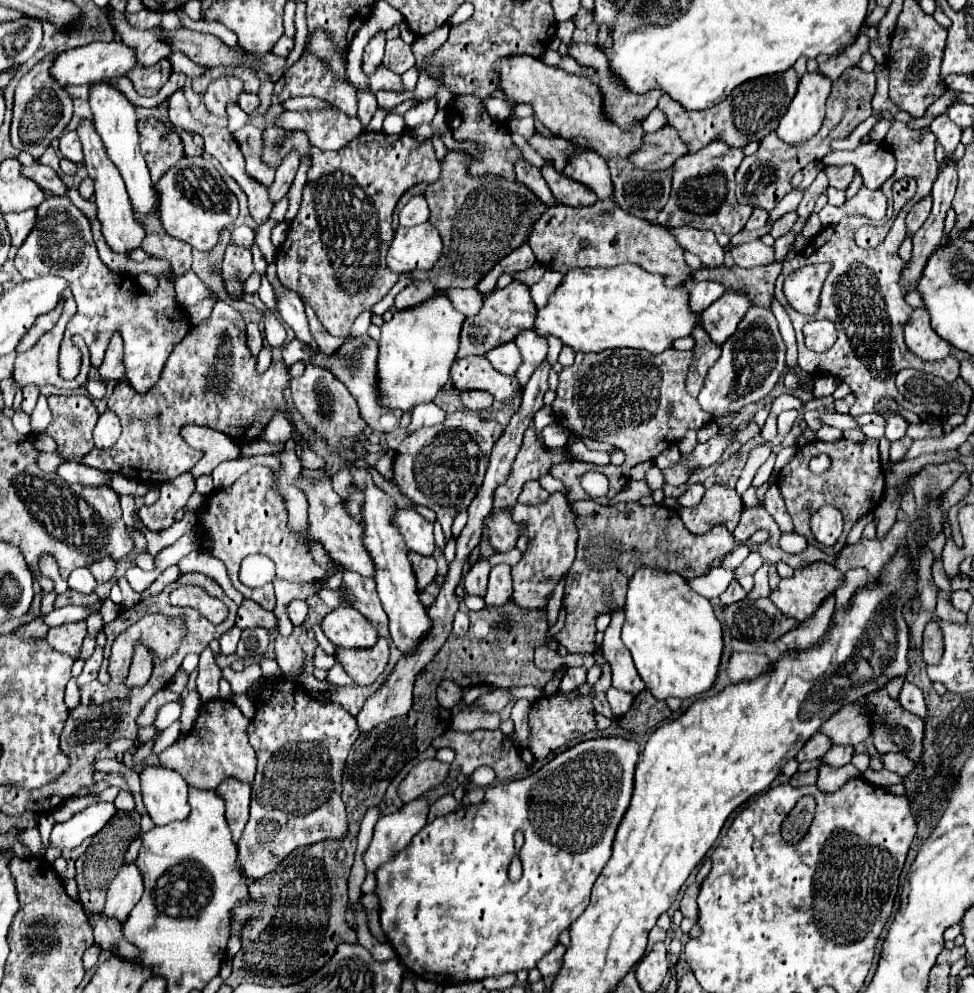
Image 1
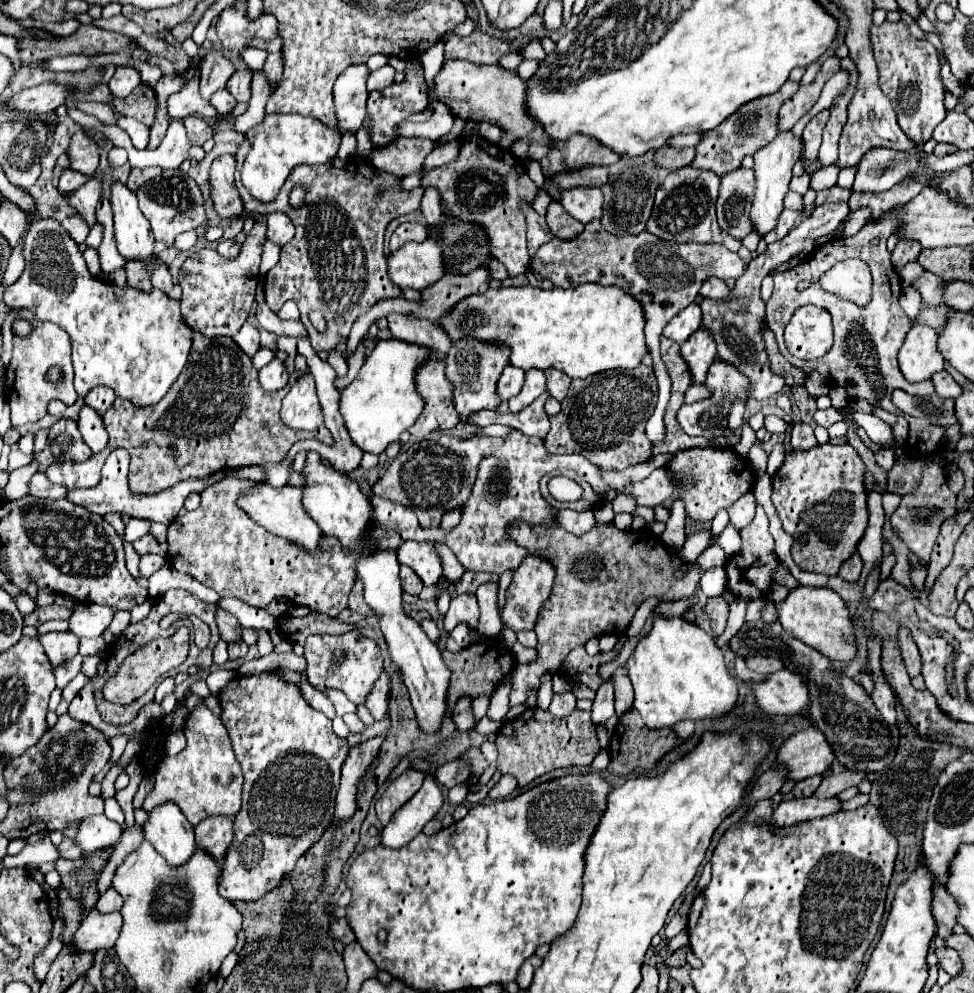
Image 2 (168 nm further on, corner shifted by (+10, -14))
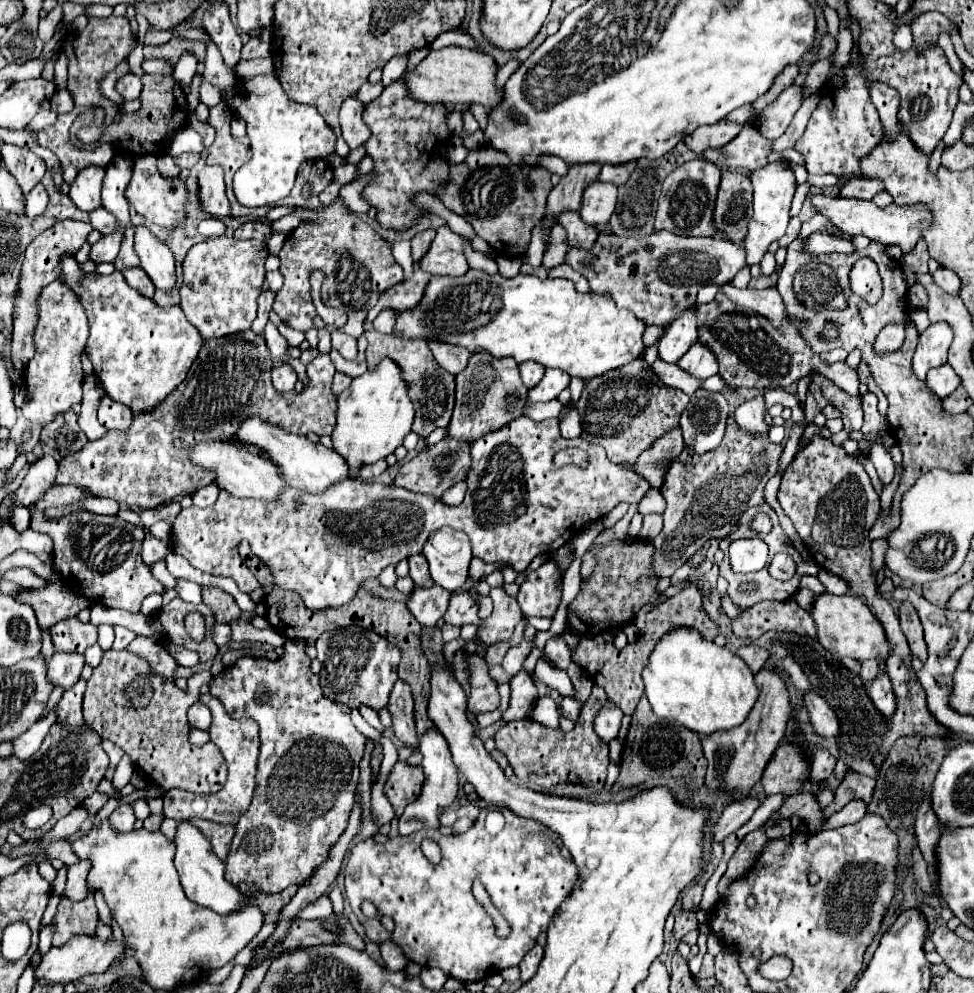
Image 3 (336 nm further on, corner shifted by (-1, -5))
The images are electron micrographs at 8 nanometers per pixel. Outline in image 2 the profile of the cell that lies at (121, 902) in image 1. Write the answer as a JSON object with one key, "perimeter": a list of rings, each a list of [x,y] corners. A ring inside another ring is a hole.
{"perimeter":[[[92,910],[88,918],[80,924],[74,938],[70,940],[72,952],[90,952],[96,954],[98,950],[114,948],[114,942],[118,940],[122,928],[122,916],[120,912],[112,914],[98,914],[98,910]]]}

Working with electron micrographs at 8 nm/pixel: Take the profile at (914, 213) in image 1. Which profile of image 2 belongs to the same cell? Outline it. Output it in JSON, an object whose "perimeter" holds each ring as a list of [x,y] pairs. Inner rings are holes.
{"perimeter":[[[902,240],[896,244],[894,252],[892,252],[892,266],[894,270],[902,270],[908,262],[914,262],[920,254],[920,244],[914,240]]]}

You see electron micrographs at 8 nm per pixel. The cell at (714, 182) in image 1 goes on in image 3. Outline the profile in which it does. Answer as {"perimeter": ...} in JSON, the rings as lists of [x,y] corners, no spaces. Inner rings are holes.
{"perimeter":[[[693,159],[671,171],[663,181],[663,193],[659,197],[659,209],[655,215],[655,229],[665,229],[675,235],[721,235],[713,223],[719,181],[721,169],[705,159]]]}

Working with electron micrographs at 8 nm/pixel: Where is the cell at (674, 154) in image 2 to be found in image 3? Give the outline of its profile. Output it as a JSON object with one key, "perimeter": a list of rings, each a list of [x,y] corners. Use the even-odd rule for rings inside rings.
{"perimeter":[[[719,121],[715,125],[707,125],[707,127],[695,129],[687,137],[683,137],[683,143],[695,153],[703,153],[705,149],[715,149],[715,147],[727,145],[737,135],[739,127],[741,125],[737,125],[737,123]]]}

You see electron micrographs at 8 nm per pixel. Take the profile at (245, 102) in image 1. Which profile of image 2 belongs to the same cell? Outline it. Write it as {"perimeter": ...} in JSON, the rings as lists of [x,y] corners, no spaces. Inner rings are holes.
{"perimeter":[[[224,90],[224,92],[212,94],[210,104],[218,110],[218,114],[228,114],[228,112],[232,112],[232,108],[236,106],[236,100],[228,94],[228,90]]]}

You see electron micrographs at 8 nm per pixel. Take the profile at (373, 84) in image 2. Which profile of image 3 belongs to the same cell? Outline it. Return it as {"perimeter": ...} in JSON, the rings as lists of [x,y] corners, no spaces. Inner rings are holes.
{"perimeter":[[[379,81],[379,83],[363,83],[363,87],[359,89],[359,99],[367,105],[367,103],[371,103],[375,97],[379,97],[381,95],[381,91],[383,91],[383,81]]]}

